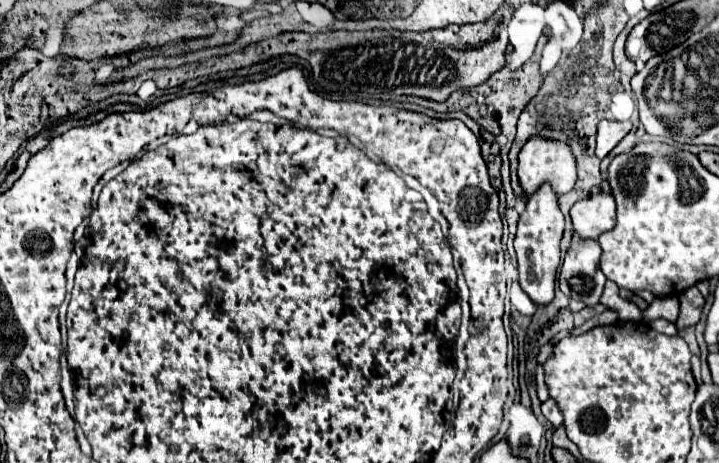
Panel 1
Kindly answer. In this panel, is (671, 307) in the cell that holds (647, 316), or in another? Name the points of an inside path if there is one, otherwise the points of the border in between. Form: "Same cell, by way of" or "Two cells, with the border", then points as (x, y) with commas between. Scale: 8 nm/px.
Same cell, by way of (659, 309)

